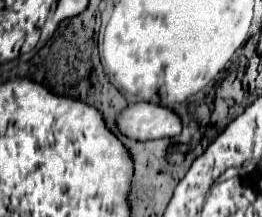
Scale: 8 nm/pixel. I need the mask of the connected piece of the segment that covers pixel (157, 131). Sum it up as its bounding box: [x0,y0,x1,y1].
[118,101,182,141]

